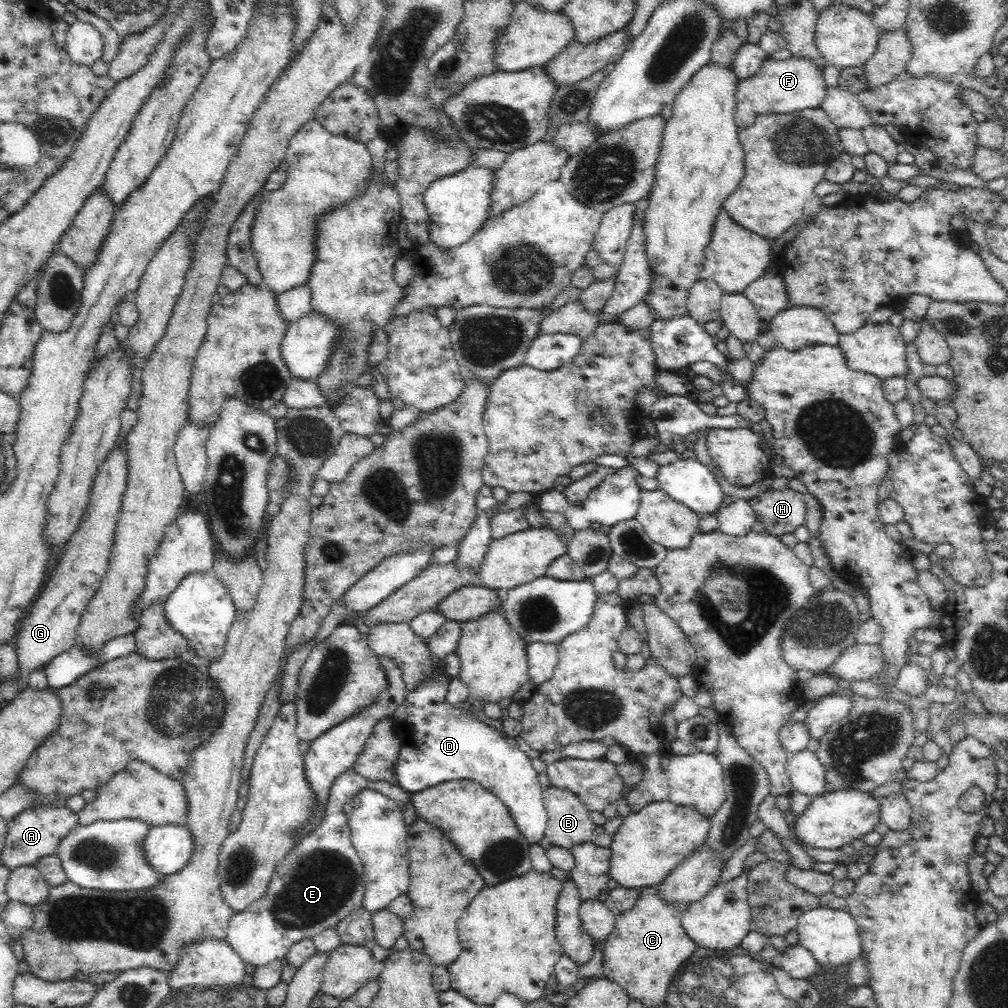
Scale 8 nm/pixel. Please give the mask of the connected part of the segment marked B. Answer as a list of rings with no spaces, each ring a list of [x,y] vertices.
[[[548,787],[543,790],[548,822],[545,836],[551,844],[568,851],[590,841],[594,823],[584,803],[569,790]]]

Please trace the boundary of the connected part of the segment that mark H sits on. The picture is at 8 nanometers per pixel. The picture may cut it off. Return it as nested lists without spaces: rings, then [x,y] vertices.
[[[766,487],[748,500],[756,521],[762,522],[771,535],[790,534],[806,522],[806,504],[802,494],[790,487]]]

